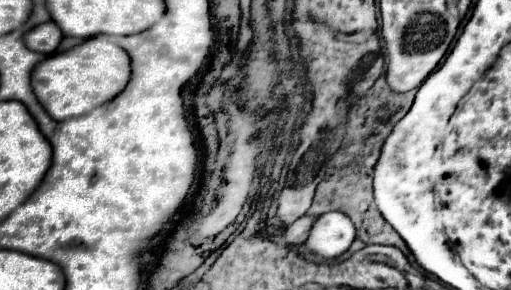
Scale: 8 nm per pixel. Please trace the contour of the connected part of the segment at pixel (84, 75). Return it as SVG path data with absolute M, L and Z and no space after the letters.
M94 36L66 52L52 54L46 60L38 62L32 70L30 84L38 102L54 120L68 120L74 116L82 116L120 94L126 88L128 78L130 62L126 50L106 40L104 36Z

